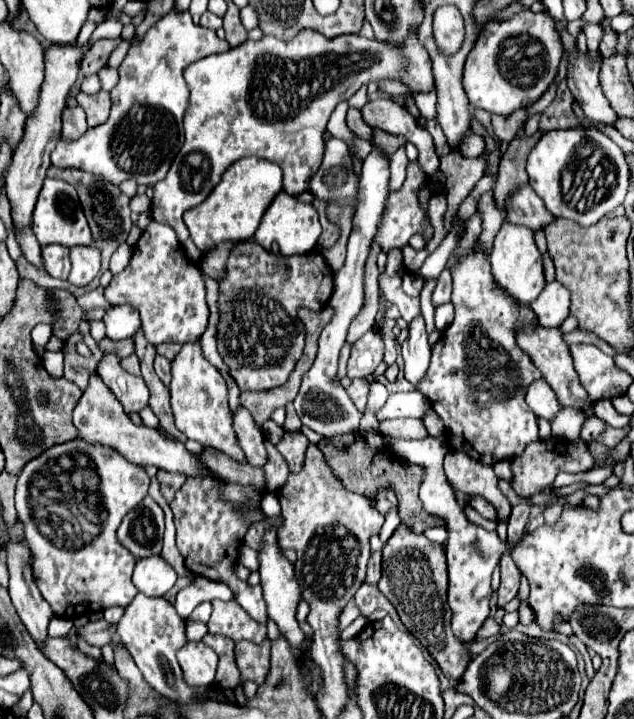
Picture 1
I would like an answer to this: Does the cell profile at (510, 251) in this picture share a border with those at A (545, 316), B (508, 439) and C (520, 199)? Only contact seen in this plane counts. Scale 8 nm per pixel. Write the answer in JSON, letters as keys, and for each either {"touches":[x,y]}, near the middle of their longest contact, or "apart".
{"A":{"touches":[537,295]},"B":{"touches":[500,285]},"C":{"touches":[519,225]}}

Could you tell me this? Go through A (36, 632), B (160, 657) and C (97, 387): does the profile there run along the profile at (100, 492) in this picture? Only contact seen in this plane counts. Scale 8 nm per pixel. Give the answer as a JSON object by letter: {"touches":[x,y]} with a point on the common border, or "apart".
{"A":{"touches":[35,578]},"B":{"touches":[132,600]},"C":{"touches":[114,449]}}

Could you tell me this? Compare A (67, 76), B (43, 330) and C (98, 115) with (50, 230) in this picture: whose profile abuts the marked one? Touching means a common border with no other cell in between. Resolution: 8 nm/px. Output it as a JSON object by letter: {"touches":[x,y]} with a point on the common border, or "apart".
{"A":{"touches":[36,200]},"B":"apart","C":"apart"}

